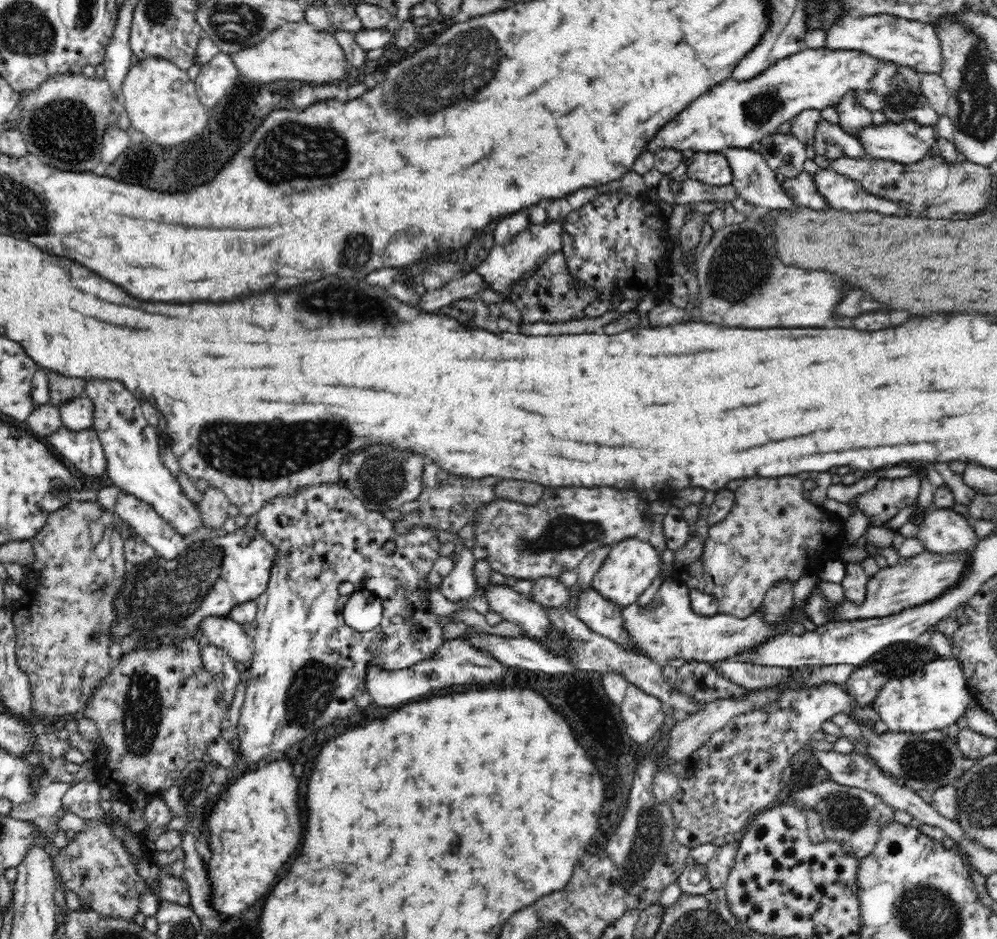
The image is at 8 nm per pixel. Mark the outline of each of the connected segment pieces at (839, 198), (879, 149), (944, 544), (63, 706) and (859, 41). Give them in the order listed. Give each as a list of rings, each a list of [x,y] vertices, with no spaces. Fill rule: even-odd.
[[[819,169],[814,174],[818,191],[826,197],[830,208],[842,211],[879,212],[900,214],[903,208],[898,201],[882,198],[864,190],[858,181],[842,176],[832,169]]]
[[[907,121],[904,123],[884,122],[880,126],[870,124],[862,133],[858,134],[857,138],[862,141],[862,145],[866,147],[866,152],[870,157],[898,164],[918,164],[936,148],[939,136],[936,135],[935,128],[932,126]]]
[[[952,508],[936,509],[920,518],[917,539],[924,551],[934,554],[958,554],[971,550],[980,540],[972,529],[972,520]]]
[[[70,500],[64,508],[53,512],[46,521],[46,524],[37,532],[36,536],[30,541],[34,551],[36,551],[36,560],[31,566],[27,566],[27,576],[21,584],[23,588],[23,596],[14,605],[9,607],[12,612],[14,625],[16,625],[16,664],[18,668],[26,674],[29,680],[29,692],[31,694],[31,710],[35,717],[43,718],[47,715],[58,716],[67,713],[75,713],[83,710],[86,703],[92,698],[95,690],[101,684],[101,681],[110,674],[108,664],[110,664],[110,656],[108,655],[108,645],[112,643],[110,630],[112,624],[116,620],[114,609],[114,598],[117,597],[118,589],[123,583],[123,574],[128,563],[125,559],[123,551],[124,535],[118,533],[116,529],[116,513],[113,509],[106,509],[97,501],[75,501]]]
[[[849,13],[826,29],[826,48],[860,50],[870,56],[909,66],[919,73],[939,73],[941,44],[932,23],[908,20],[891,14],[873,14],[852,18]]]

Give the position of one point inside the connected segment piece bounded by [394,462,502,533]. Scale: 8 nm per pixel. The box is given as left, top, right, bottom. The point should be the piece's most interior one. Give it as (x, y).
(448, 502)

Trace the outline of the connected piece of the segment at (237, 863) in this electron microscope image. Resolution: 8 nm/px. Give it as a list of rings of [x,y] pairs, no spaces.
[[[286,760],[270,762],[229,784],[230,786],[226,786],[226,793],[218,800],[206,820],[210,833],[210,858],[204,860],[204,869],[206,877],[210,879],[209,905],[222,919],[230,919],[234,914],[244,912],[250,904],[262,898],[276,884],[280,866],[288,862],[302,840],[302,818],[298,816],[298,780],[292,776],[292,766]]]

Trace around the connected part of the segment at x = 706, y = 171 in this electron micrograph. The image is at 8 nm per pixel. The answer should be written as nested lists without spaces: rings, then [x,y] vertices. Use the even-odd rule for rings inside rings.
[[[723,152],[694,153],[687,162],[685,178],[694,179],[712,186],[732,183],[730,163]]]

